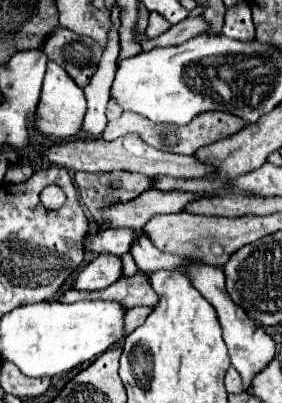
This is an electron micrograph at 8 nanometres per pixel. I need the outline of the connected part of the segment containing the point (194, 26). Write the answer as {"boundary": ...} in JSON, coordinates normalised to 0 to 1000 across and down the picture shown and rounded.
{"boundary":[[[667,42],[652,52],[638,52],[631,62],[610,62],[589,82],[574,82],[553,97],[525,97],[518,87],[496,92],[504,122],[525,127],[539,117],[589,117],[589,112],[638,112],[667,97],[688,97],[695,87],[723,87],[745,77],[745,62],[723,52],[723,42]]]}

